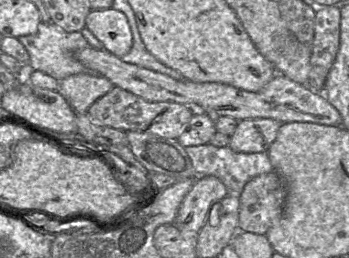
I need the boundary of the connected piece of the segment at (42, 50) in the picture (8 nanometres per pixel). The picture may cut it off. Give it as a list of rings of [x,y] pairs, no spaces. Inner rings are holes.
[[[41,21],[36,33],[17,38],[29,54],[29,62],[26,65],[26,69],[42,71],[58,81],[80,73],[97,74],[74,58],[75,51],[91,47],[82,34],[88,34],[92,40],[102,44],[86,27],[80,32],[66,32],[52,22]]]

